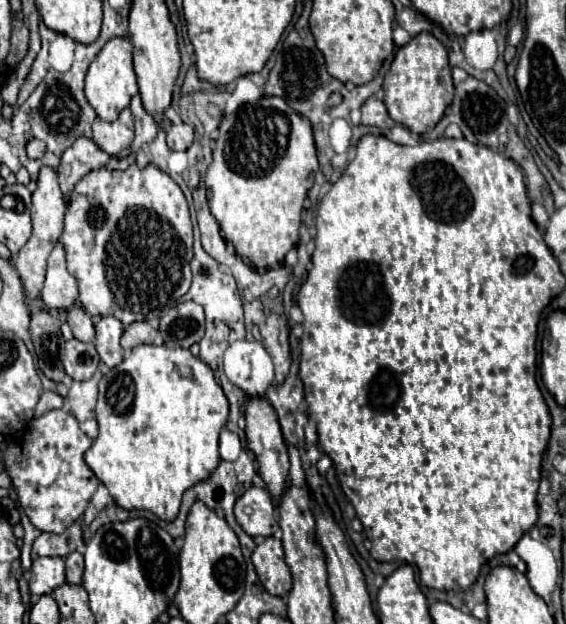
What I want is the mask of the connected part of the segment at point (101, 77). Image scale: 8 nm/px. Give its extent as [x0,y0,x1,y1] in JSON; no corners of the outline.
[85,38,139,120]

